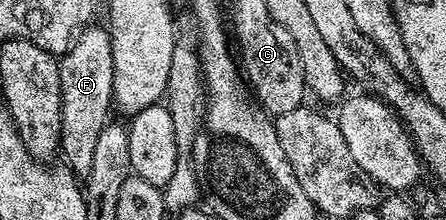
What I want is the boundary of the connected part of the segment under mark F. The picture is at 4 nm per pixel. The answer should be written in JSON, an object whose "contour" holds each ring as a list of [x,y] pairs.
{"contour":[[[88,26],[76,35],[72,45],[62,53],[59,60],[61,74],[61,138],[59,152],[68,168],[80,178],[89,174],[89,166],[93,166],[93,153],[97,147],[97,134],[105,130],[109,123],[110,112],[113,112],[113,46],[111,33],[106,27]]]}

